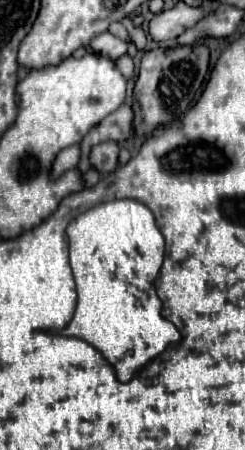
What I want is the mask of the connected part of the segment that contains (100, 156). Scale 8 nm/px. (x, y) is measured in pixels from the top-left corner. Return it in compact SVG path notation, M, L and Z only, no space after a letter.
M105 141L91 149L89 159L99 173L111 173L117 169L117 155L119 155L119 145L115 141Z

